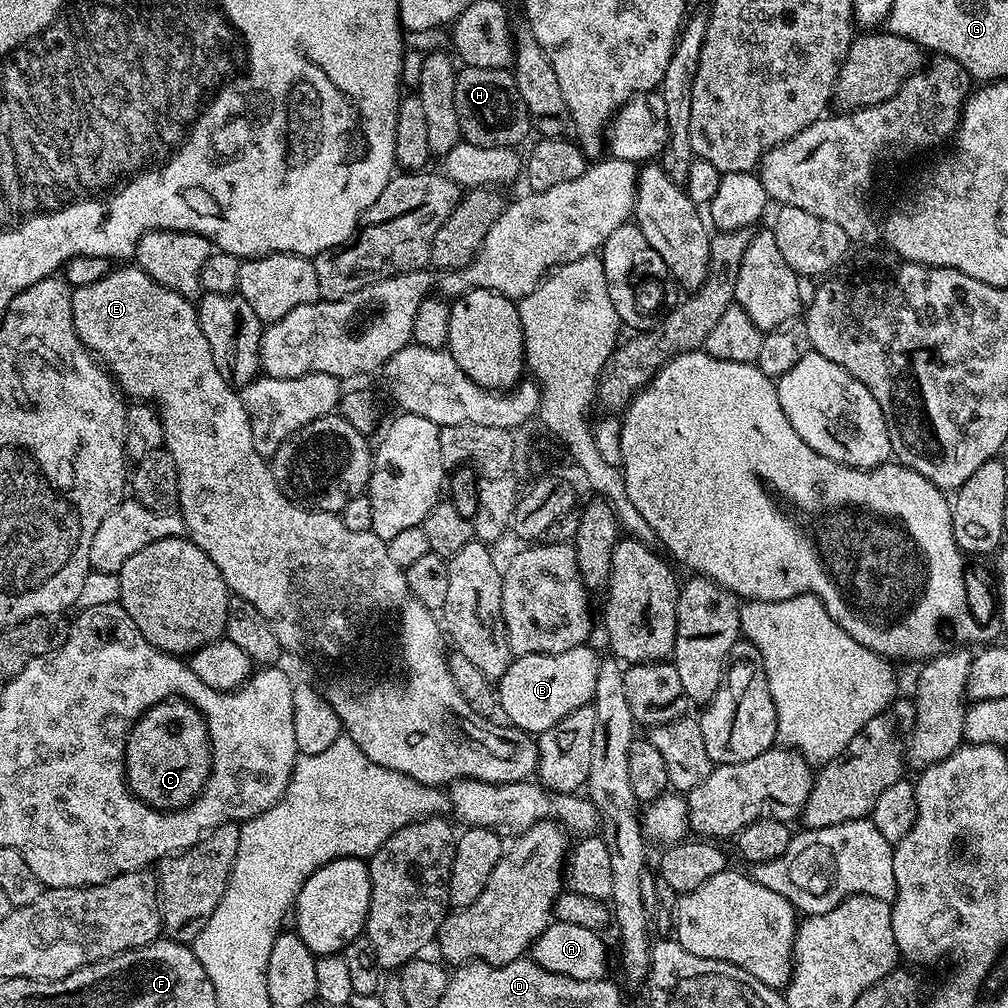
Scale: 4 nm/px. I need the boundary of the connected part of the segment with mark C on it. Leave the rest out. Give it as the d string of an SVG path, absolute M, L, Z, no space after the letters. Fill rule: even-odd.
M179 698L163 700L150 706L150 710L136 719L124 747L124 778L128 781L129 790L143 804L161 810L186 808L200 795L211 773L212 744L208 741L208 727L204 716L193 704Z

